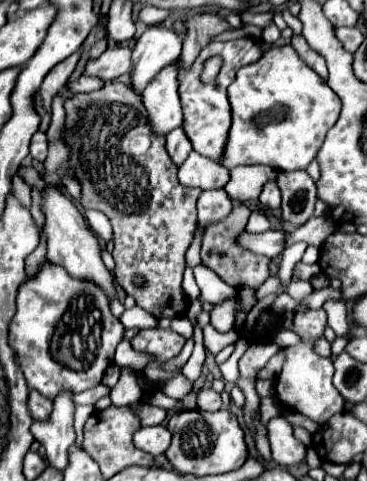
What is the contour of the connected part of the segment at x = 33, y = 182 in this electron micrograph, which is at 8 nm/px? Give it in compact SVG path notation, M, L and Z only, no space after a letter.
M21 165L19 167L19 177L31 187L31 189L39 189L43 193L43 203L41 203L41 211L45 215L45 225L43 225L43 235L45 235L45 245L47 245L47 259L51 263L63 265L67 269L67 273L71 277L79 277L79 279L91 279L99 285L103 285L105 293L111 297L111 311L113 315L119 319L121 313L125 311L125 307L119 303L117 293L115 293L115 285L113 285L113 277L107 271L107 267L101 261L101 247L93 235L93 231L89 229L85 217L81 215L81 211L77 209L77 205L73 203L73 199L57 189L55 185L47 185L41 177L41 173L35 167L27 167Z

